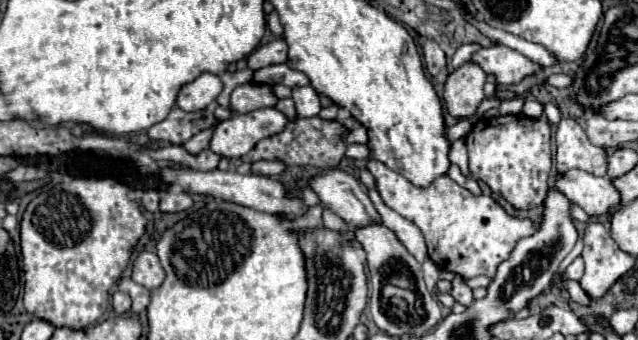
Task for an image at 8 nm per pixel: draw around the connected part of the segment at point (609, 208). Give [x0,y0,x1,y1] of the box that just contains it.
[554,169,620,217]

